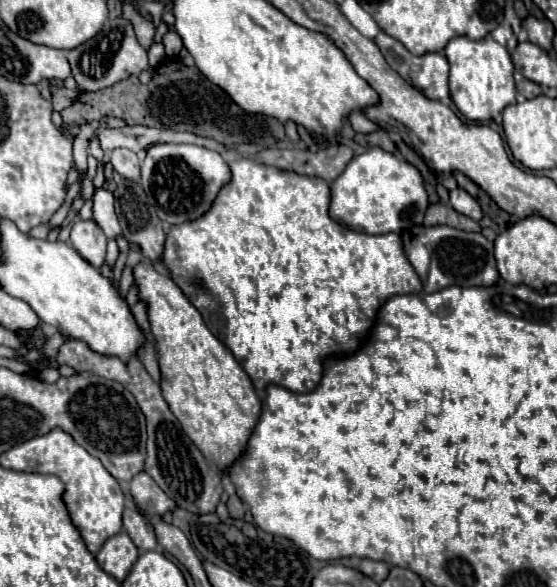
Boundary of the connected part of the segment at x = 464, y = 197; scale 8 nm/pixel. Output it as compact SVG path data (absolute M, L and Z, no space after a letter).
M454 189L454 191L450 191L450 205L452 205L458 213L462 213L462 215L474 219L474 221L480 221L480 219L482 219L482 209L480 209L480 205L478 205L464 189Z

